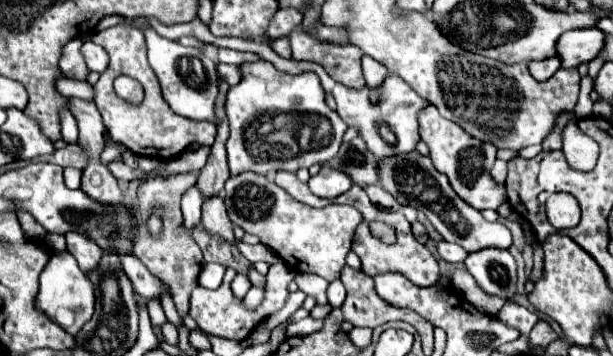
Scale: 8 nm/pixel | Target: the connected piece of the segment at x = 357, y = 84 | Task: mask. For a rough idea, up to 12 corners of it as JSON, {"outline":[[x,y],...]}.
{"outline":[[291,32],[295,60],[321,64],[349,88],[361,88],[361,50]]}

